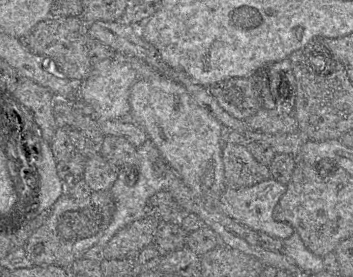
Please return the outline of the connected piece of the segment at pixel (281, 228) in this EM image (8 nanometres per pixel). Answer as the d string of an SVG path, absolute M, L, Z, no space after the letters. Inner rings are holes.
M272 177L249 187L227 187L219 199L219 207L226 215L238 223L256 232L264 232L270 236L285 240L294 233L295 229L289 223L275 221L273 210L286 192L286 188L286 184L282 184Z

